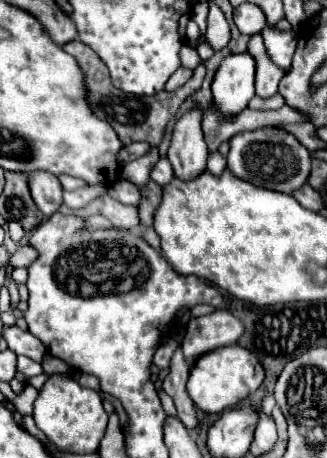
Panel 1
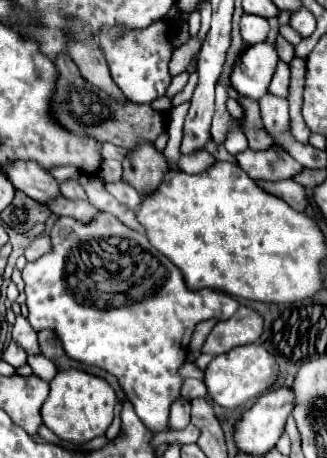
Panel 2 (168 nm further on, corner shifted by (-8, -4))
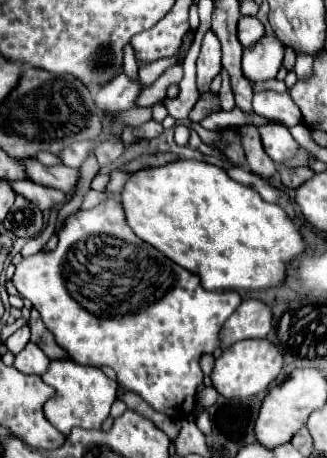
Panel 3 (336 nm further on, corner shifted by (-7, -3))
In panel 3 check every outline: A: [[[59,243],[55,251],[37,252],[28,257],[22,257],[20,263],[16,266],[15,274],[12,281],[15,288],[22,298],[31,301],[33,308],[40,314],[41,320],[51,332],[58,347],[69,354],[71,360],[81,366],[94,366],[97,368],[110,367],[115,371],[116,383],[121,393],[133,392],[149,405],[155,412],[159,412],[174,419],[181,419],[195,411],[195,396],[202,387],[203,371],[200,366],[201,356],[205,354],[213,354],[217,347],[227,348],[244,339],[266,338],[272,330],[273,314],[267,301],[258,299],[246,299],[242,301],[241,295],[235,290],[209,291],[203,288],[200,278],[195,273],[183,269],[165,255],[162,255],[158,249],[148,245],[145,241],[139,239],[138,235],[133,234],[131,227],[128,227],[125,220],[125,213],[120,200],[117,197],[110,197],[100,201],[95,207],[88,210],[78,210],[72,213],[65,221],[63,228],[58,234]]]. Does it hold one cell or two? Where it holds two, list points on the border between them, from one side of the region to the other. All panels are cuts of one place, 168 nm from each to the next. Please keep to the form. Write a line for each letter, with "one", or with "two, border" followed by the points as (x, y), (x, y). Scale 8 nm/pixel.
A: two, border (242, 301), (222, 324), (219, 332), (219, 340), (222, 347)

